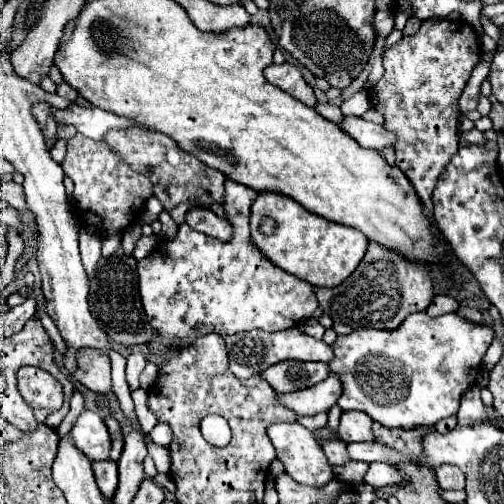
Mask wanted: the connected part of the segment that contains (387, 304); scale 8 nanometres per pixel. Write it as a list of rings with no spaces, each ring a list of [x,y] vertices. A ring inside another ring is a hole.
[[[370,243],[362,263],[356,271],[338,287],[316,289],[322,311],[336,323],[350,325],[352,329],[378,327],[378,329],[396,329],[400,323],[412,315],[426,311],[434,293],[432,281],[426,265],[410,263],[398,253],[384,249],[378,243]]]

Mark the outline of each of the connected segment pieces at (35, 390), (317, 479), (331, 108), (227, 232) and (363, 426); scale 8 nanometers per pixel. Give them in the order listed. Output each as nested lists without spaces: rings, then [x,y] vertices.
[[[22,367],[18,371],[18,389],[24,401],[34,409],[36,419],[44,419],[62,407],[62,385],[38,367]]]
[[[276,423],[268,429],[268,437],[276,449],[276,457],[282,461],[286,473],[298,481],[300,485],[310,485],[310,487],[322,487],[328,485],[334,479],[334,473],[328,465],[328,459],[320,447],[320,443],[314,439],[312,431],[302,427],[300,423]]]
[[[318,103],[316,107],[314,107],[324,119],[328,119],[328,121],[334,121],[334,123],[342,123],[342,111],[340,111],[340,107],[336,107],[336,105],[330,105],[330,103]]]
[[[190,209],[186,213],[186,223],[190,227],[194,227],[196,231],[204,233],[204,235],[210,235],[210,237],[216,237],[220,241],[228,241],[232,237],[232,227],[226,219],[218,217],[214,211],[210,209]]]
[[[344,411],[338,425],[338,437],[346,443],[372,441],[372,419],[362,411]]]

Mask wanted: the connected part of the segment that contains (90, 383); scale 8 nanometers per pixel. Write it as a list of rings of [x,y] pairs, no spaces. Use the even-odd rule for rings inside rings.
[[[80,349],[76,353],[76,363],[78,369],[74,371],[74,379],[80,381],[86,389],[98,393],[98,395],[108,395],[112,389],[112,379],[110,379],[110,359],[96,349]]]

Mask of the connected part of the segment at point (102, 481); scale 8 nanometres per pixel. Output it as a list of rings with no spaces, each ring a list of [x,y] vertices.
[[[96,461],[92,463],[92,471],[94,471],[94,477],[98,481],[98,487],[102,491],[102,495],[106,497],[106,501],[112,499],[116,487],[118,487],[118,467],[116,467],[116,461]]]

